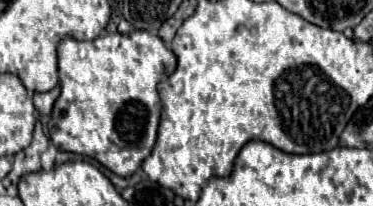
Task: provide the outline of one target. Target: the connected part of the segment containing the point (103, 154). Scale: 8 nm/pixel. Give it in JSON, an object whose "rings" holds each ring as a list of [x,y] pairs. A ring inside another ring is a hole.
{"rings":[[[149,31],[107,33],[93,41],[61,39],[59,49],[61,95],[49,119],[49,139],[61,151],[89,155],[119,177],[129,177],[149,157],[161,115],[157,83],[167,79],[177,59],[163,41]]]}

